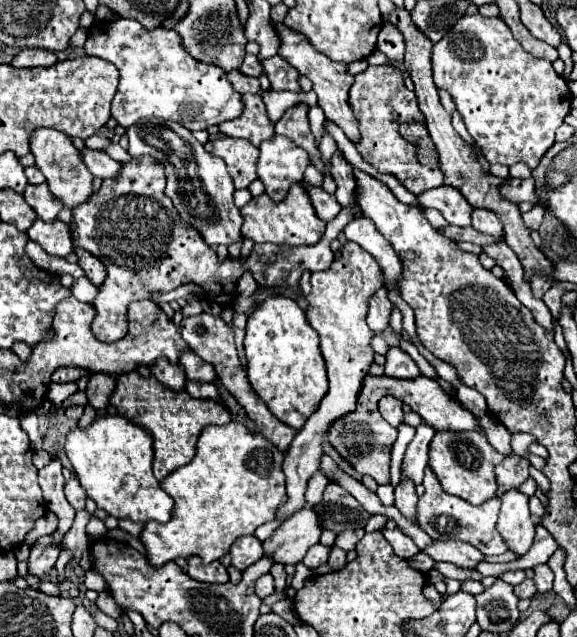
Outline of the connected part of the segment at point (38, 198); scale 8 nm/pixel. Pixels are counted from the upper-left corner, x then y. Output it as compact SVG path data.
M45 182L39 184L39 186L29 184L25 188L25 192L23 192L23 198L37 212L37 216L41 220L45 220L45 222L53 222L57 218L59 210L63 208L63 204L57 202L57 198L53 198L53 194L45 186Z

